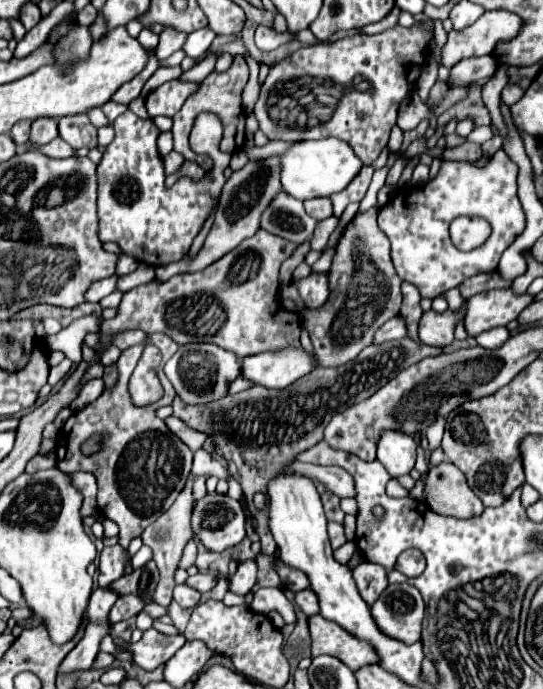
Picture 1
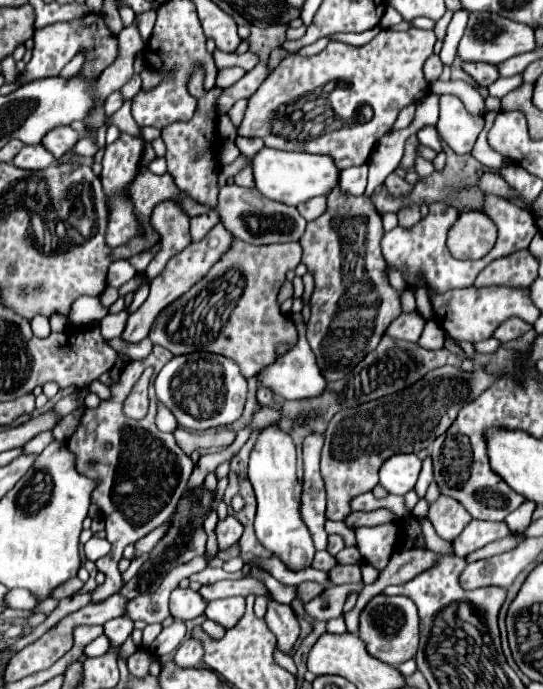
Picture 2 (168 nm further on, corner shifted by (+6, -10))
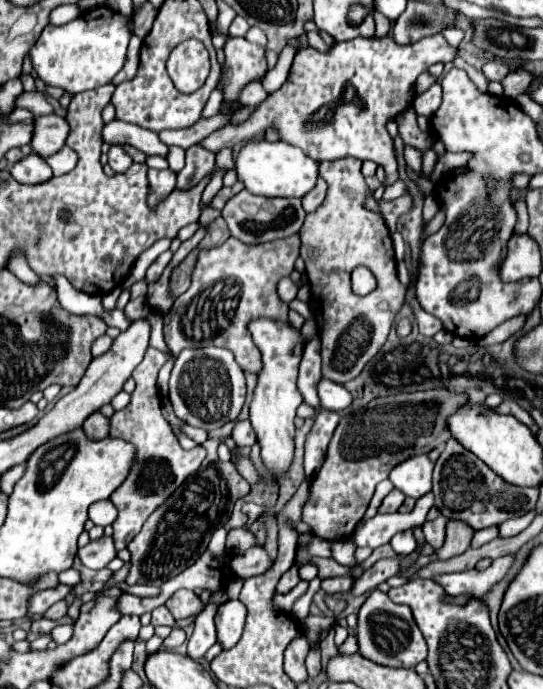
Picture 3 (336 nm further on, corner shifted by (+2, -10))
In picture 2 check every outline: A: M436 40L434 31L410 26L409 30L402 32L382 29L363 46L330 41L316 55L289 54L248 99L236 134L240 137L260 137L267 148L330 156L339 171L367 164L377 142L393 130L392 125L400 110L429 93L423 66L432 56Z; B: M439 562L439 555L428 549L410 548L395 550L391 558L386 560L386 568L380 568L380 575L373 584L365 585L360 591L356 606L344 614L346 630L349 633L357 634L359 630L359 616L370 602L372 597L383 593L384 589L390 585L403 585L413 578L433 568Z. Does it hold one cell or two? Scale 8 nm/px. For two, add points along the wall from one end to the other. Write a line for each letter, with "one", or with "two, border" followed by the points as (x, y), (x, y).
A: one
B: one

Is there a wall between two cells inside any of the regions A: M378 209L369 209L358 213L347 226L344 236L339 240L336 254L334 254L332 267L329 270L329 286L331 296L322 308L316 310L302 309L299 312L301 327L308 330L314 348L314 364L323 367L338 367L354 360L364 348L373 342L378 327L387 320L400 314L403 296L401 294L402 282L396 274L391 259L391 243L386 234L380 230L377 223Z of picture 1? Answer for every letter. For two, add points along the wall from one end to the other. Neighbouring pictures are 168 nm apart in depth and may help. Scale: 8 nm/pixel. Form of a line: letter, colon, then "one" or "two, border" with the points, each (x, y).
A: one

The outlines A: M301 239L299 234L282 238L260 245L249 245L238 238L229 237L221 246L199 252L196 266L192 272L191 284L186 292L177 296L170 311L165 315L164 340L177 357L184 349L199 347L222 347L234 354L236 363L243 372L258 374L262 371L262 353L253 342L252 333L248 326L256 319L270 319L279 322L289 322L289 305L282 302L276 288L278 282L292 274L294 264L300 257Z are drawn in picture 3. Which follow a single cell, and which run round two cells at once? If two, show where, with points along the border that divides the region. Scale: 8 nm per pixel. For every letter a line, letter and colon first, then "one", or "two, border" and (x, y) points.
A: one

